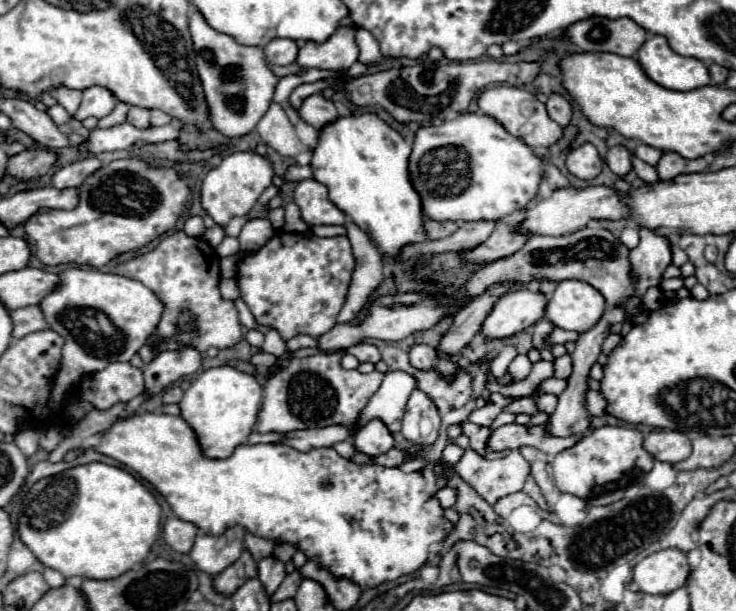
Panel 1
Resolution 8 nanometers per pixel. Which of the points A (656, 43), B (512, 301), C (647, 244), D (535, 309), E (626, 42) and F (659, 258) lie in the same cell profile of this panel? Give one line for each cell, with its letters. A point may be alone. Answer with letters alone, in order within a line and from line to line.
A
B D
C F
E

